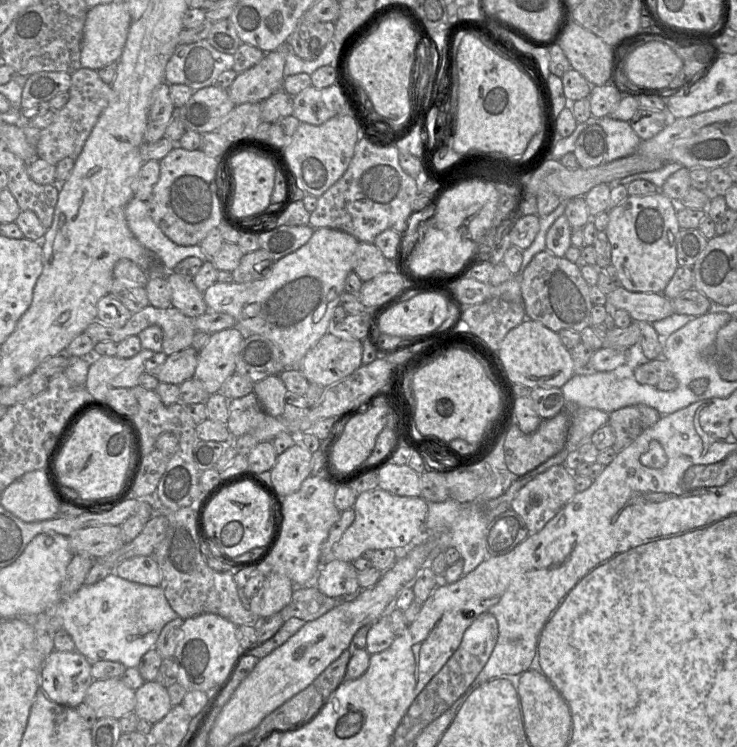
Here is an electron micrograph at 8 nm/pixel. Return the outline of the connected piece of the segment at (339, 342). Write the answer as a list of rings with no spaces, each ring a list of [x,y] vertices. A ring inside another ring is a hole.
[[[326,333],[304,356],[300,370],[309,383],[328,387],[353,373],[362,364],[362,341],[358,339],[341,339]]]

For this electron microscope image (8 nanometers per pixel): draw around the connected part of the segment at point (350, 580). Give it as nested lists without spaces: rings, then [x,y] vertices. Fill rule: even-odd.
[[[321,555],[317,588],[332,598],[350,595],[362,589],[358,581],[358,571],[352,562],[336,559],[321,566]]]

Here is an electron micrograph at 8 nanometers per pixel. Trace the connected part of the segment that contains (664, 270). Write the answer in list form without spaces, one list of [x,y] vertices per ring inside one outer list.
[[[660,190],[652,195],[628,195],[619,205],[609,210],[605,230],[611,246],[611,264],[616,268],[620,286],[633,292],[663,293],[677,267],[678,206]]]

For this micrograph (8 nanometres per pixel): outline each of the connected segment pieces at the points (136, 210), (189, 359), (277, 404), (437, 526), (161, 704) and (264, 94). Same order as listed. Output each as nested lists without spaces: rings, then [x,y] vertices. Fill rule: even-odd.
[[[132,198],[125,208],[125,217],[132,234],[156,254],[167,273],[187,257],[207,259],[200,245],[180,246],[172,242],[152,220],[146,202]]]
[[[192,346],[168,355],[156,374],[159,382],[181,384],[194,376],[198,362],[198,351]]]
[[[279,374],[270,375],[254,383],[253,392],[268,415],[273,417],[282,416],[287,389]]]
[[[454,499],[427,502],[428,513],[423,532],[437,532],[437,543],[430,552],[430,562],[448,547],[456,548],[464,561],[463,575],[470,573],[486,558],[485,532],[488,521],[477,511],[476,503],[460,503]]]
[[[156,680],[144,682],[135,693],[134,712],[139,719],[152,724],[163,719],[172,707],[168,689]]]
[[[287,42],[283,47],[269,53],[252,68],[238,73],[227,89],[235,105],[261,103],[275,92],[282,90],[284,66],[287,57]]]

